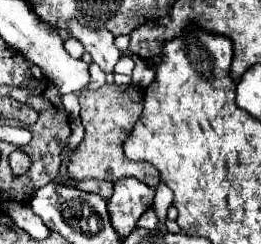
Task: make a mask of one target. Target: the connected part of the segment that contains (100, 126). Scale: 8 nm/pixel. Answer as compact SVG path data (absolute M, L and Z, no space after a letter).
M105 85L99 91L81 91L79 93L81 103L81 121L85 125L85 139L77 147L67 173L71 179L105 179L105 181L119 181L123 177L135 177L143 183L147 183L151 189L155 189L161 183L159 171L151 167L151 163L137 163L125 157L123 145L129 137L129 131L133 131L137 119L143 111L143 89L135 85Z

